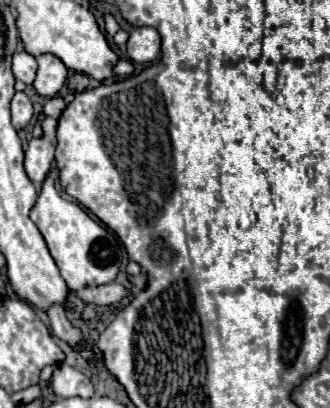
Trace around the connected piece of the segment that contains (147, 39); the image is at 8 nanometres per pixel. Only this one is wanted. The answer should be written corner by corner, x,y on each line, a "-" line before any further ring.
138,27
130,33
128,39
128,57
134,63
154,61
160,53
160,35
152,27

